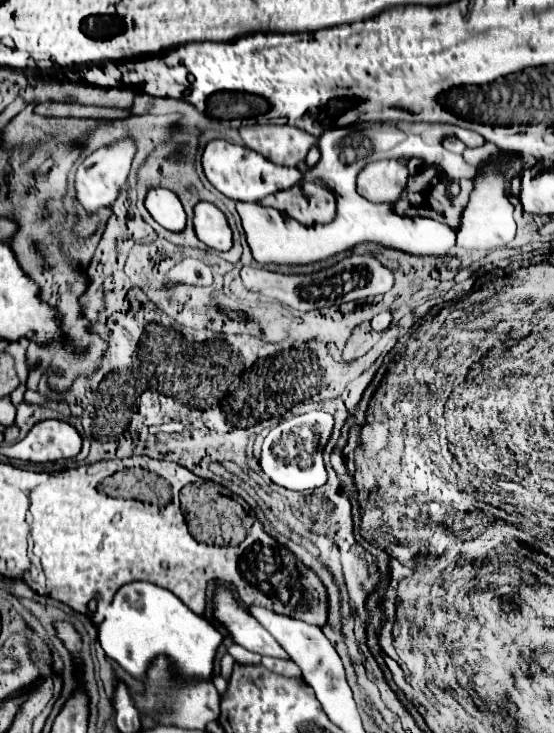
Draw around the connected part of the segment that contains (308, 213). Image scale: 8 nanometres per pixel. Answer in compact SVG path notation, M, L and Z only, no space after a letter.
M300 181L288 191L268 195L266 199L260 201L260 205L276 207L278 211L298 219L304 225L328 223L334 219L336 213L334 195L320 183L304 183L304 181Z

